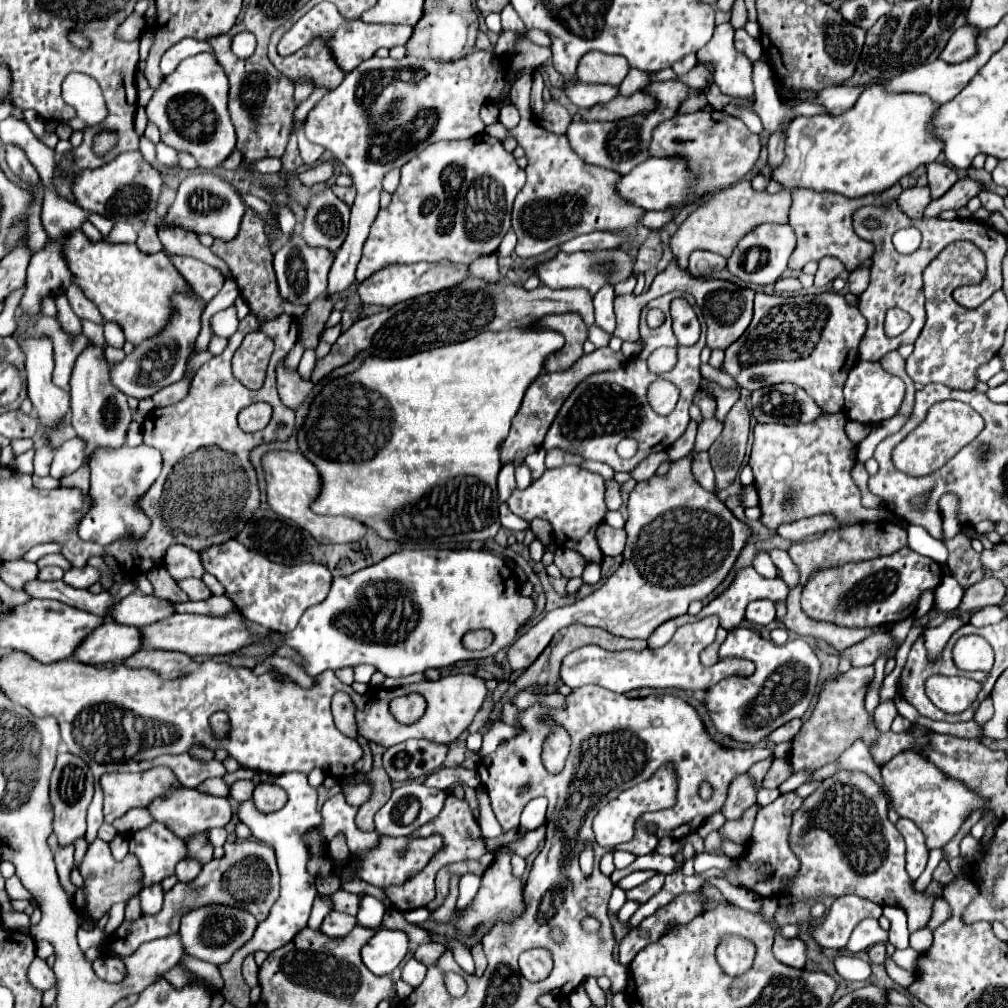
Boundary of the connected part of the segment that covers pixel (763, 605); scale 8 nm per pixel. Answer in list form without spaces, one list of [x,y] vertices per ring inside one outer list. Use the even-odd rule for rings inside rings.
[[[756,600],[746,608],[746,620],[758,626],[768,626],[776,618],[776,608],[772,600]]]

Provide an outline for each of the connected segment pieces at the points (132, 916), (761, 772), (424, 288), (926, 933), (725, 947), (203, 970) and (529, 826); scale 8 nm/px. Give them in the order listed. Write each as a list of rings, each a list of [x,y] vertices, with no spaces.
[[[134,896],[134,898],[130,898],[130,900],[126,902],[126,918],[128,918],[128,920],[136,920],[140,914],[142,914],[140,898]]]
[[[768,758],[768,760],[764,760],[764,762],[758,762],[758,764],[754,764],[754,766],[748,770],[748,774],[750,774],[755,781],[757,790],[761,788],[762,781],[768,772],[768,766],[770,766],[770,764],[772,764],[772,758]]]
[[[418,262],[418,264],[390,264],[388,268],[382,268],[380,272],[374,272],[368,280],[358,284],[358,296],[366,304],[376,304],[376,306],[394,306],[398,302],[430,294],[430,292],[440,292],[444,288],[450,288],[464,278],[468,278],[468,266],[464,264],[430,264],[430,262]]]
[[[920,928],[920,930],[912,932],[910,948],[914,948],[916,952],[926,952],[930,946],[932,946],[932,930]]]
[[[724,936],[716,950],[716,958],[726,974],[740,976],[752,966],[755,952],[756,948],[751,941],[736,936]]]
[[[188,954],[182,958],[182,964],[186,966],[186,970],[190,970],[192,974],[196,974],[196,976],[198,976],[198,978],[202,978],[204,982],[208,982],[210,986],[214,986],[214,988],[222,990],[222,984],[224,984],[224,980],[222,980],[222,976],[220,976],[220,970],[218,970],[218,966],[206,964],[206,962],[202,962],[202,960],[196,960],[194,956],[188,956]]]
[[[534,798],[532,802],[528,802],[528,806],[522,812],[522,822],[520,826],[530,832],[536,830],[536,826],[540,828],[544,824],[544,816],[546,816],[546,798]]]

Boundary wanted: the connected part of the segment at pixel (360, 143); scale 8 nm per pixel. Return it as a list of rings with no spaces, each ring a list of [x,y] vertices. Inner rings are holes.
[[[472,52],[460,60],[454,62],[436,62],[436,60],[420,60],[412,56],[404,56],[402,60],[392,58],[378,58],[372,56],[364,60],[360,66],[356,66],[350,74],[346,74],[344,82],[328,92],[322,100],[316,102],[316,106],[308,112],[308,118],[304,120],[304,134],[310,142],[316,142],[330,150],[336,160],[340,160],[358,190],[356,202],[352,206],[352,218],[350,218],[350,230],[342,244],[342,248],[336,252],[336,260],[332,264],[330,276],[328,276],[328,290],[326,294],[336,296],[344,292],[356,278],[356,266],[362,256],[364,240],[368,238],[368,230],[372,226],[372,220],[376,218],[380,210],[380,192],[382,192],[382,176],[392,170],[404,166],[408,160],[412,160],[422,148],[426,148],[432,142],[438,140],[464,140],[480,134],[484,130],[484,124],[478,116],[480,108],[488,102],[496,102],[504,84],[506,84],[506,66],[492,64],[494,56],[486,52]]]

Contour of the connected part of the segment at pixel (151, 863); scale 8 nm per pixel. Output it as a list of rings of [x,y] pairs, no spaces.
[[[160,822],[138,830],[130,836],[130,852],[138,856],[142,872],[144,872],[144,886],[154,882],[162,882],[164,878],[172,876],[176,864],[188,858],[186,840],[178,838],[170,828]]]

